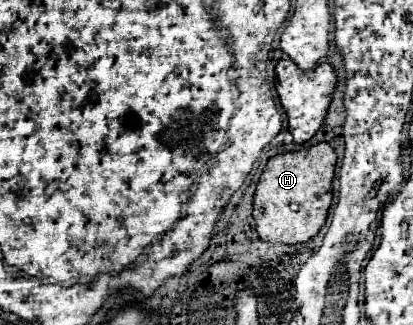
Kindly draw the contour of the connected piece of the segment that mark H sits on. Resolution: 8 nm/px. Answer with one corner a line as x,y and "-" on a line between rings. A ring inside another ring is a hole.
318,142
308,150
296,150
296,152
286,152
278,154
268,160
260,182
256,186
256,196
254,196
254,222
256,222
256,232
264,242
280,242
280,244
300,244
308,242
314,238
320,228
326,222
330,204
332,204
332,180
334,180
334,168
336,168
336,152
328,142
-
292,204
298,204
300,210
294,212

